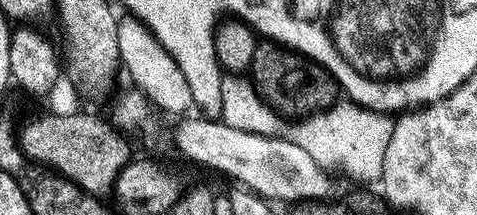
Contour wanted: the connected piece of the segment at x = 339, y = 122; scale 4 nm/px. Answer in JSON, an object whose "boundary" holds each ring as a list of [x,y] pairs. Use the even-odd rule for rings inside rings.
{"boundary":[[[226,77],[222,81],[223,111],[221,120],[224,125],[246,134],[256,134],[261,137],[276,137],[292,143],[308,152],[321,169],[344,171],[350,178],[364,183],[379,182],[384,171],[384,161],[387,158],[387,149],[392,143],[396,123],[393,118],[381,113],[368,112],[353,102],[344,101],[324,113],[314,114],[311,118],[297,123],[288,123],[261,98],[261,94],[253,84],[242,77]]]}

